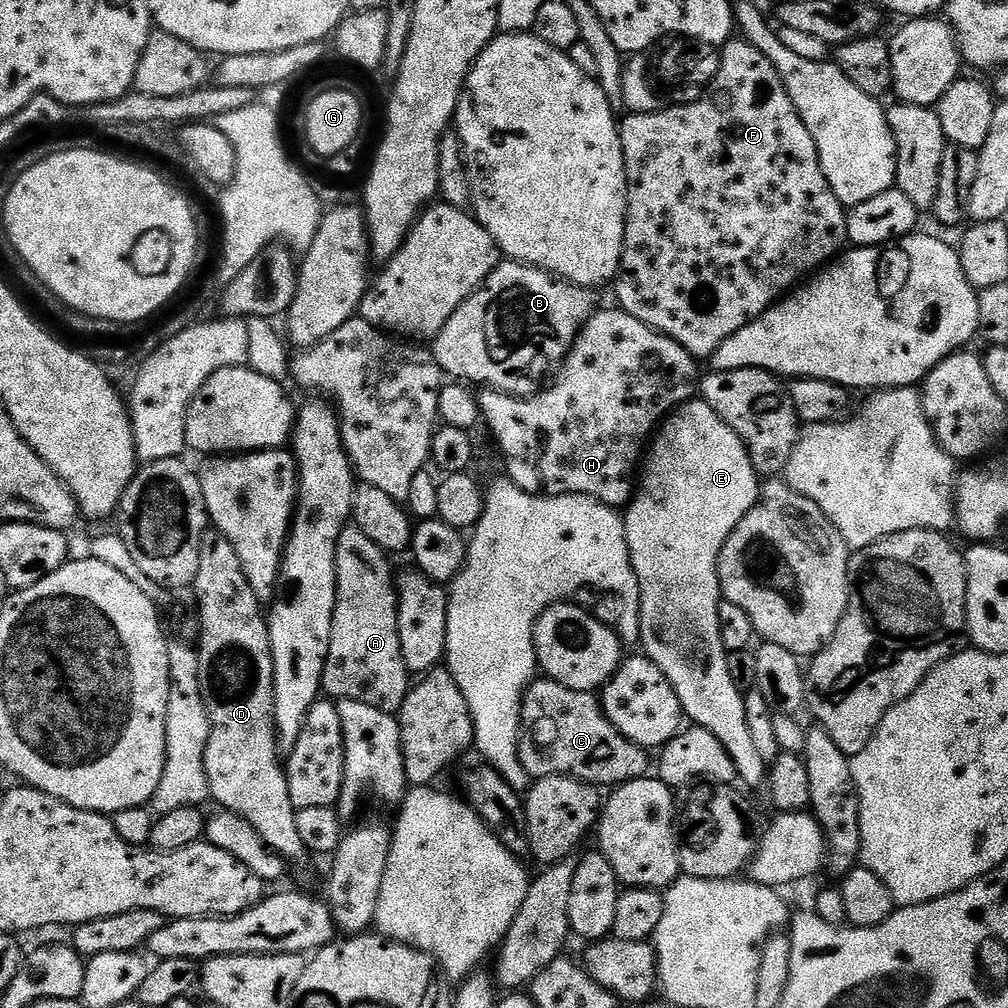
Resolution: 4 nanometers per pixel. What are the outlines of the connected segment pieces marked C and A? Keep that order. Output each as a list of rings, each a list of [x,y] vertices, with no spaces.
[[[537,678],[526,689],[524,705],[518,713],[518,731],[520,733],[520,757],[522,766],[526,766],[529,777],[575,776],[586,784],[615,786],[625,784],[628,780],[647,777],[649,753],[639,744],[628,740],[606,718],[602,700],[596,692],[579,692],[570,690],[558,682],[547,678]]]
[[[354,526],[344,528],[338,537],[336,605],[322,692],[333,701],[366,702],[396,714],[410,689],[410,673],[404,665],[398,638],[396,580],[388,560],[389,553]]]

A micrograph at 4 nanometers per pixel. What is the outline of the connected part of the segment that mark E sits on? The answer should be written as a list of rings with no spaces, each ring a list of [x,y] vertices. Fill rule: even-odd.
[[[693,398],[680,405],[675,412],[671,413],[659,425],[658,431],[651,441],[650,451],[643,461],[642,476],[643,472],[644,481],[641,484],[639,481],[632,497],[632,502],[627,505],[626,511],[623,513],[626,542],[630,550],[630,562],[634,566],[634,574],[638,578],[638,586],[640,587],[639,643],[641,645],[644,644],[644,648],[642,648],[643,655],[653,660],[658,666],[658,670],[662,670],[662,674],[666,674],[670,686],[674,686],[674,694],[678,694],[678,702],[684,707],[685,717],[695,727],[710,730],[710,734],[714,734],[714,738],[718,738],[718,742],[722,742],[722,746],[726,746],[726,754],[730,754],[730,758],[734,762],[739,783],[749,784],[752,788],[756,788],[760,784],[761,787],[768,779],[770,764],[769,761],[762,758],[762,754],[758,754],[758,749],[750,734],[750,726],[746,722],[745,693],[740,692],[738,686],[734,686],[734,681],[730,678],[728,653],[724,651],[722,646],[722,634],[718,626],[718,606],[722,599],[720,579],[718,578],[720,551],[722,546],[726,546],[726,538],[730,538],[734,526],[738,526],[738,522],[742,522],[742,518],[746,518],[746,514],[756,505],[756,501],[760,499],[761,477],[758,475],[756,467],[750,462],[750,454],[746,450],[742,438],[738,438],[738,434],[734,434],[734,430],[730,430],[730,426],[726,426],[726,422],[722,422],[722,418],[718,418],[718,414],[714,414],[714,410],[710,410],[708,403],[699,398]]]

